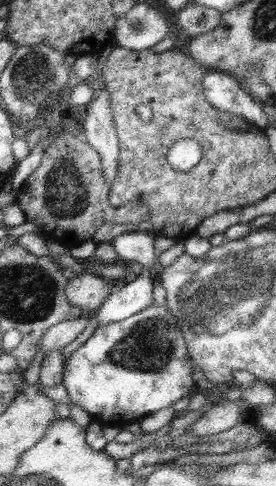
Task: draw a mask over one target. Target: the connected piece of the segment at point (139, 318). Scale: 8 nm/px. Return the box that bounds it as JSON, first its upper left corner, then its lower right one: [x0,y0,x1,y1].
[60,305,196,426]

